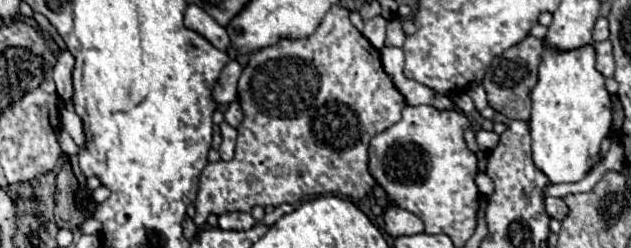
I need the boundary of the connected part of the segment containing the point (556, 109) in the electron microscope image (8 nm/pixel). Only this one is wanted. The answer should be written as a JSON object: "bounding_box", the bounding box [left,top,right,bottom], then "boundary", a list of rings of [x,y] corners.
{"bounding_box":[532,45,612,183],"boundary":[[[592,45],[558,53],[544,47],[540,77],[532,89],[532,159],[550,183],[576,183],[600,159],[602,139],[612,125],[612,101],[604,87],[604,77],[596,71]]]}

